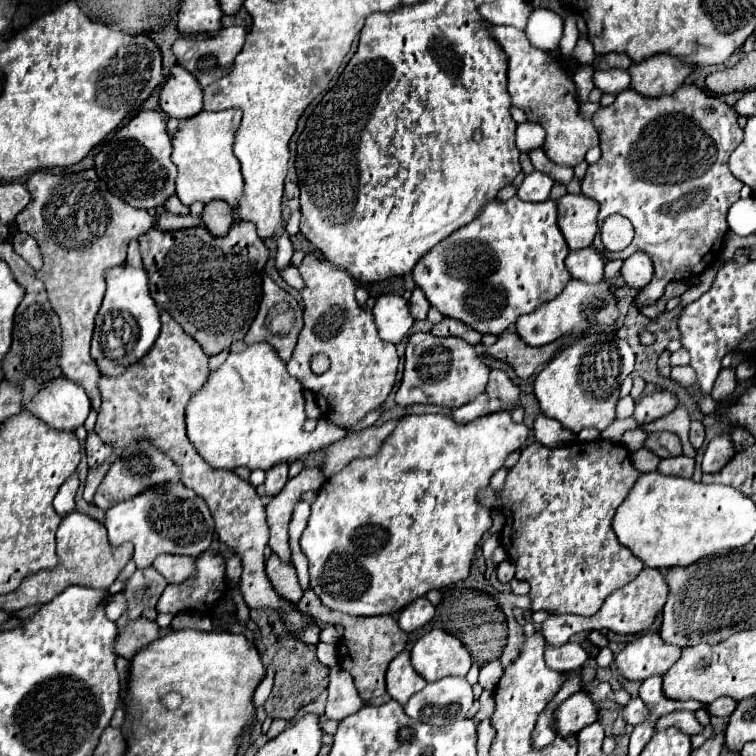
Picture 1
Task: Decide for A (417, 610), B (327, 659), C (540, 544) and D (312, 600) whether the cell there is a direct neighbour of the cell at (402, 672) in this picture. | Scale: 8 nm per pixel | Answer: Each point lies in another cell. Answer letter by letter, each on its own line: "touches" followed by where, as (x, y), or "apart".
A: apart
B: apart
C: apart
D: touches (388, 667)

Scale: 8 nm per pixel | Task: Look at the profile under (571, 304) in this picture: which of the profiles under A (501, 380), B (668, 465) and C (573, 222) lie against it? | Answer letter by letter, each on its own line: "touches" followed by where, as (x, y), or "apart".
A: apart
B: apart
C: apart

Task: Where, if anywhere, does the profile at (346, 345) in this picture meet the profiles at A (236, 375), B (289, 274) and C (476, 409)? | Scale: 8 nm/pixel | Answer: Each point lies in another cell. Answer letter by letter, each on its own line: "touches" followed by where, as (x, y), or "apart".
A: touches (294, 376)
B: touches (302, 277)
C: apart

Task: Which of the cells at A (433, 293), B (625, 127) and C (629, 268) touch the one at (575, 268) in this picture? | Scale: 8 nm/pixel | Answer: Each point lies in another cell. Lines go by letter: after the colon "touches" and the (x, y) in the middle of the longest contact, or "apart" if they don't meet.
A: touches (565, 265)
B: touches (598, 252)
C: apart

